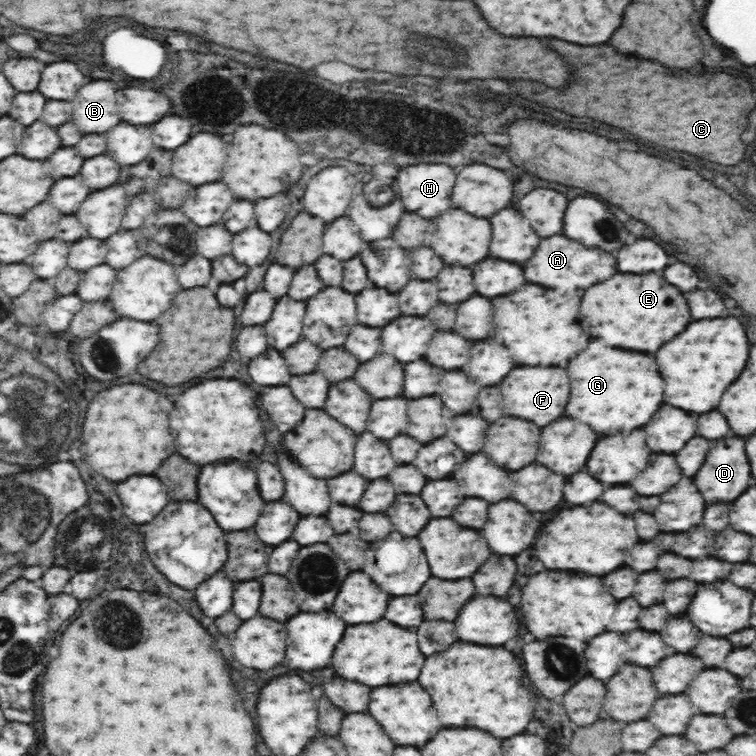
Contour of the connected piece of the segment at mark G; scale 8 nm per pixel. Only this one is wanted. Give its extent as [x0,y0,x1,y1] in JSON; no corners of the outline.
[564,340,664,434]

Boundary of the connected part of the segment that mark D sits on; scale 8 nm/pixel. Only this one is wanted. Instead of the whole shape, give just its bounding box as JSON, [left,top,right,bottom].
[694,438,752,502]

